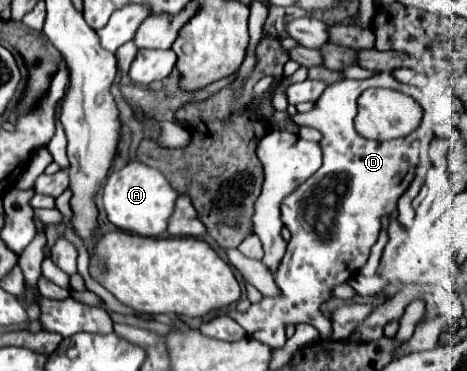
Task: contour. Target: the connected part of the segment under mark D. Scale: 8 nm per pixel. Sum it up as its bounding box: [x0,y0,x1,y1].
[229,74,423,348]

